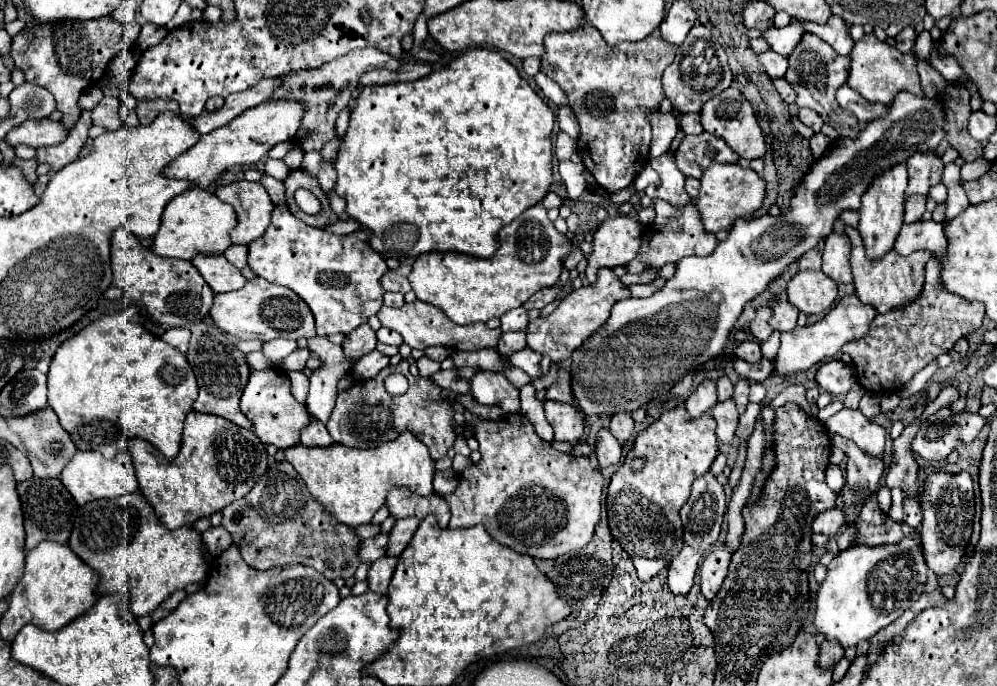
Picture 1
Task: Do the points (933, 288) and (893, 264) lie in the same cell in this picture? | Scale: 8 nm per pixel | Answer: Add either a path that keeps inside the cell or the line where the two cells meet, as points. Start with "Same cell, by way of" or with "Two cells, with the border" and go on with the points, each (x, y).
Two cells, with the border (878, 313), (884, 314), (890, 312), (893, 308), (900, 308), (900, 305), (904, 305), (906, 301), (911, 301), (922, 292), (924, 267), (933, 257)

